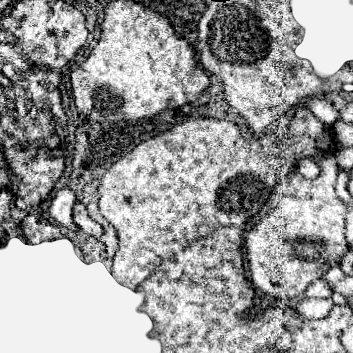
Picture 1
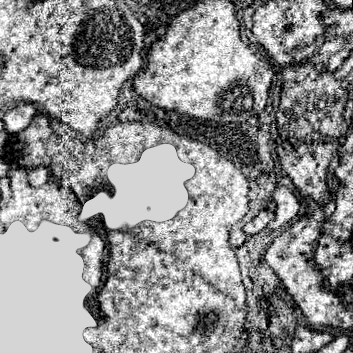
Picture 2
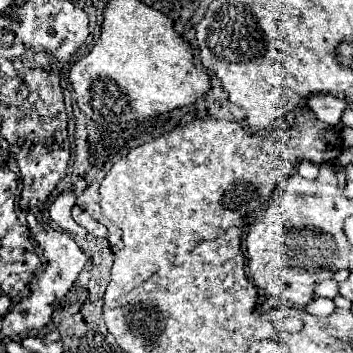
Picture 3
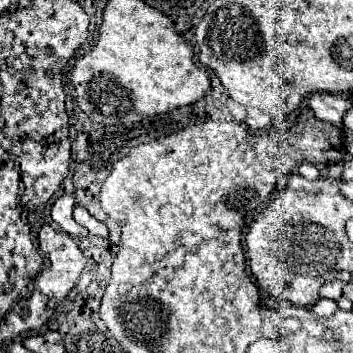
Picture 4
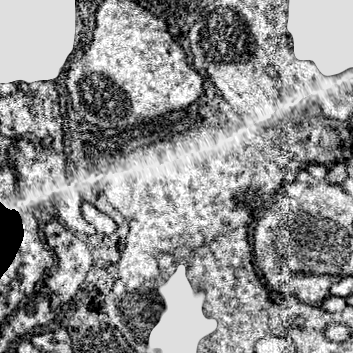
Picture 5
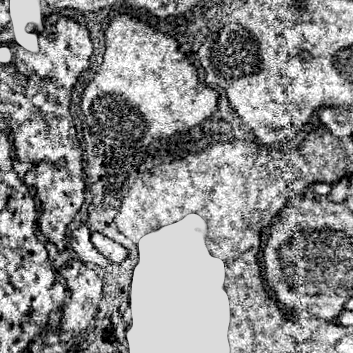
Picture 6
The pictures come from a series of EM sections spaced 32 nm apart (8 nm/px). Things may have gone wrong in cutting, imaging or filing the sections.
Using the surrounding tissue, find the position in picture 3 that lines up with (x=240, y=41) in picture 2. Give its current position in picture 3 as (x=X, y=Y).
(x=100, y=43)

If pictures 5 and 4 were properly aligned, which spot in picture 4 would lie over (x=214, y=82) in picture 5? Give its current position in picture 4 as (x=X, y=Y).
(x=221, y=79)

